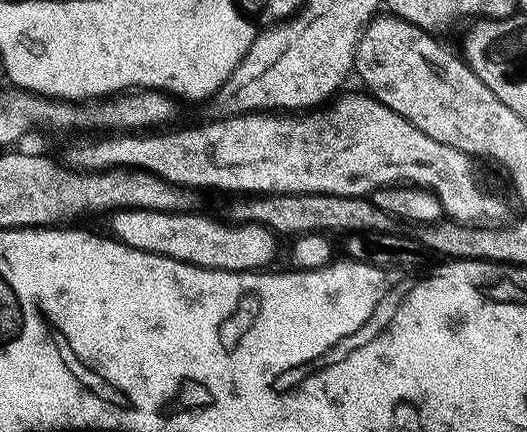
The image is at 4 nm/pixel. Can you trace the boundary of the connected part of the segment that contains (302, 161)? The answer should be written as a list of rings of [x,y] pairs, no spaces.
[[[359,91],[360,93],[339,94],[330,104],[324,108],[303,113],[271,113],[261,111],[259,113],[246,113],[242,116],[226,117],[218,121],[206,121],[204,125],[196,127],[188,127],[180,131],[172,133],[120,133],[117,135],[104,135],[102,139],[80,139],[72,142],[63,160],[72,168],[79,169],[85,172],[96,172],[102,169],[115,168],[133,168],[148,170],[152,174],[158,175],[160,178],[166,179],[175,185],[186,186],[188,188],[202,189],[218,189],[220,191],[230,191],[232,195],[271,195],[271,194],[332,194],[346,195],[347,197],[363,197],[369,196],[374,190],[391,187],[395,184],[411,184],[413,186],[423,188],[429,192],[433,192],[436,198],[439,199],[441,207],[444,209],[444,214],[449,220],[461,222],[464,225],[480,225],[480,226],[496,226],[507,224],[511,218],[510,209],[507,203],[498,195],[488,191],[481,191],[476,175],[472,169],[473,160],[467,153],[458,151],[457,148],[449,147],[444,143],[438,143],[437,140],[425,135],[422,131],[418,131],[416,127],[408,120],[402,118],[397,112],[390,111],[388,107],[377,100],[373,95]]]

